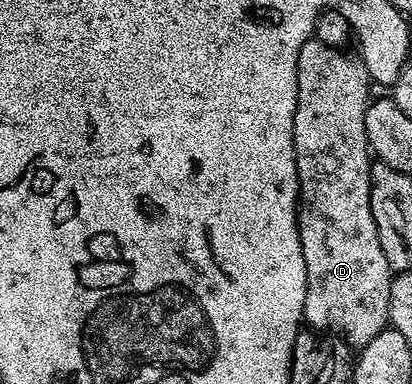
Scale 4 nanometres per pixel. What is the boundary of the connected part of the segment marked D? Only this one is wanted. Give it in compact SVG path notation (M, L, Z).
M310 39L303 43L297 60L297 106L293 120L293 142L295 143L295 163L297 164L297 226L299 227L299 243L303 247L303 263L307 267L307 283L305 284L305 316L304 324L313 331L332 331L340 335L350 347L360 347L371 343L375 335L382 333L389 325L389 304L391 303L391 283L394 272L387 263L387 255L383 255L383 247L379 243L379 231L375 227L375 215L371 215L371 183L369 167L371 150L365 137L365 112L371 100L369 94L371 78L366 62L356 61L348 57L340 48L333 48L323 42Z

